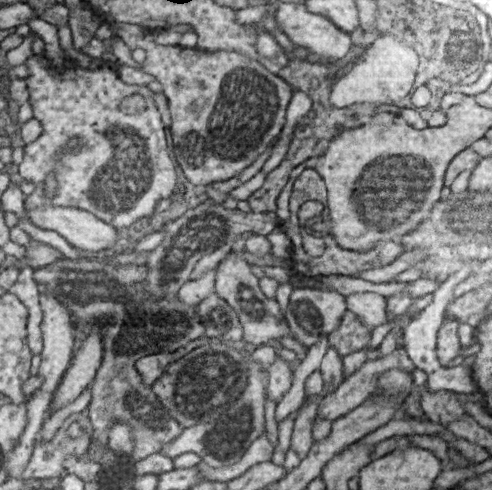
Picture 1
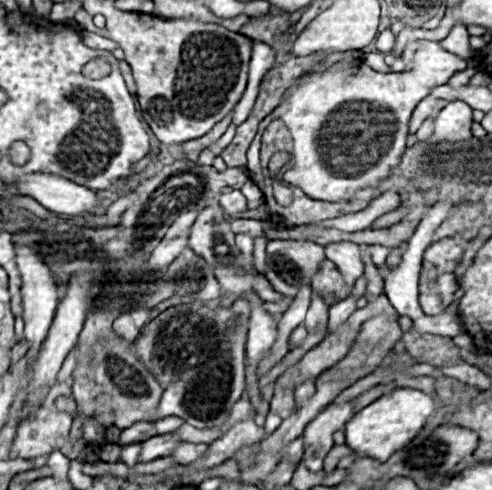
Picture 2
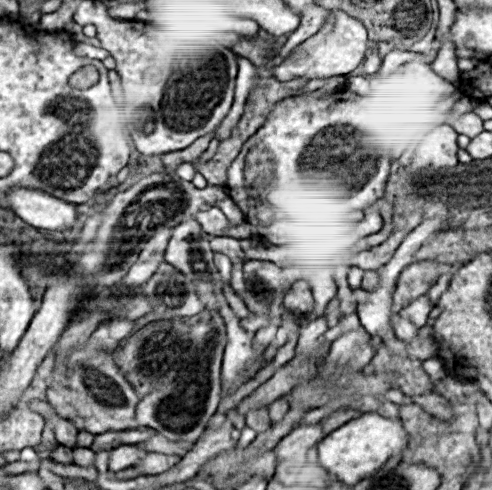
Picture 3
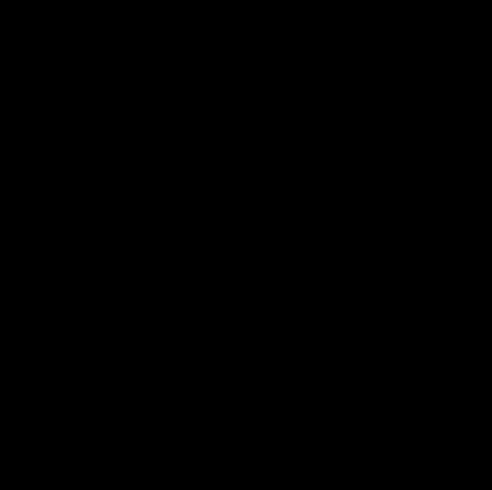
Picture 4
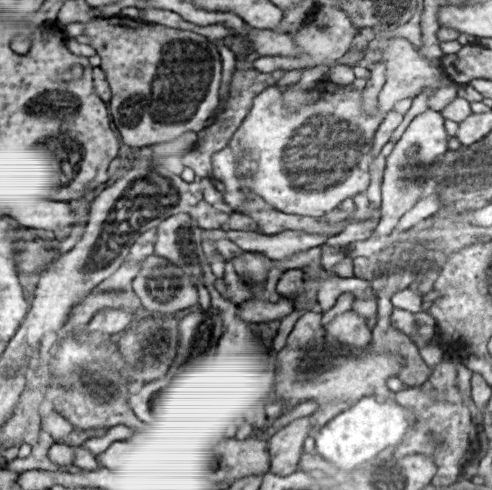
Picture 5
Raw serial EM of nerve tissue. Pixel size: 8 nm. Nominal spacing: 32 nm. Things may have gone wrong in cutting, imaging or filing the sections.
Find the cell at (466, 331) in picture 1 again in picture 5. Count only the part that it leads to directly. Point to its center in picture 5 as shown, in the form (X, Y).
(410, 301)

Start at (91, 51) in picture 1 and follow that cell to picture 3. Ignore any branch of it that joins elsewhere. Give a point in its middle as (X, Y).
(50, 22)

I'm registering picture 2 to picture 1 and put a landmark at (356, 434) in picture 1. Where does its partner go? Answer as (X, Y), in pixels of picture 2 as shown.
(342, 386)

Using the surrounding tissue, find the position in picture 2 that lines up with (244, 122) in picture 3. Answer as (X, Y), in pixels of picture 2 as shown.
(259, 103)

